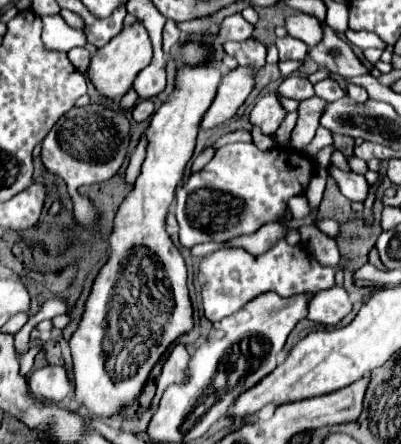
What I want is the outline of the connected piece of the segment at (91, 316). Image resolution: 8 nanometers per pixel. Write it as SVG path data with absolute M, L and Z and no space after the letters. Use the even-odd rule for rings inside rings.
M206 29L190 37L194 37L200 45L210 49L210 59L198 63L196 67L188 67L186 63L180 63L176 67L172 93L168 95L164 105L150 117L150 127L146 129L148 149L142 171L114 217L114 229L108 235L108 261L100 267L92 291L86 299L84 315L78 323L78 329L70 337L70 351L74 359L74 401L78 409L86 409L88 415L92 417L118 415L122 413L122 409L138 401L150 379L154 365L160 361L166 349L180 335L192 331L194 327L194 309L186 285L186 277L188 277L186 263L166 231L166 215L170 203L174 201L176 185L180 183L184 169L194 153L196 135L204 111L208 111L212 99L216 97L216 87L222 77L220 65L226 53L224 53L224 43L218 37L218 29ZM130 329L138 329L132 339L130 339Z

